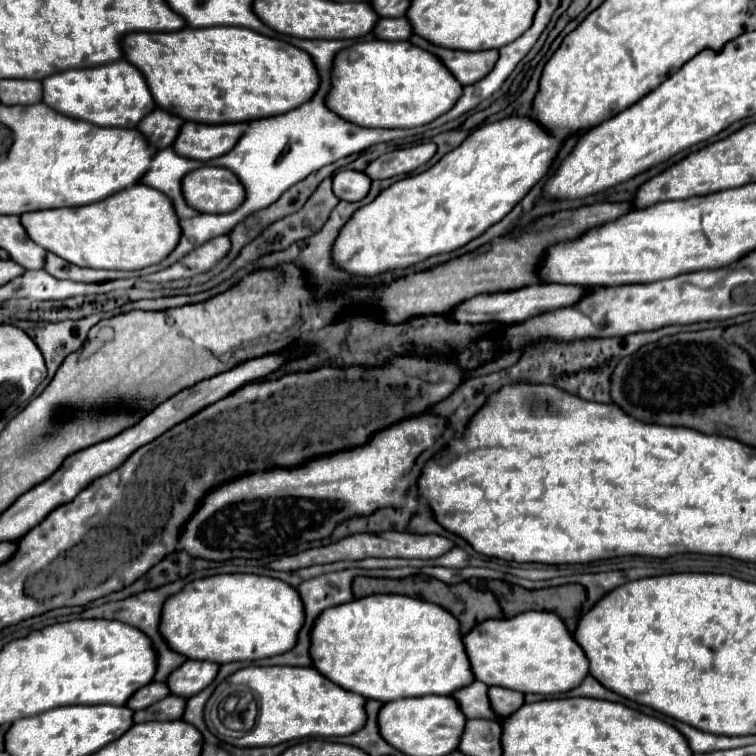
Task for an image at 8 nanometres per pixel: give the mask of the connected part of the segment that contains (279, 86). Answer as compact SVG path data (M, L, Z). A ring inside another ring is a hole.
M233 26L183 28L165 34L133 32L123 38L123 50L125 60L143 72L157 106L203 124L251 122L285 114L311 100L321 78L301 48Z

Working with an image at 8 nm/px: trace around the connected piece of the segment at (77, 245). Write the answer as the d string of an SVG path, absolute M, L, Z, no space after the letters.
M135 184L135 188L127 188L101 202L79 208L27 212L21 216L21 224L25 226L29 238L37 240L37 244L43 246L47 252L53 252L77 266L107 268L107 270L141 270L159 264L169 252L173 252L177 240L181 238L181 228L173 204L169 204L169 198L165 198L163 192L157 192L145 184Z

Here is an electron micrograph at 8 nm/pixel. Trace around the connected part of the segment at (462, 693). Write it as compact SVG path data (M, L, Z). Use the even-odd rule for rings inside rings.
M475 680L471 686L457 690L453 694L453 698L459 702L459 706L467 718L493 718L497 722L503 722L503 718L493 712L487 690L489 690L487 684L481 684L479 680Z

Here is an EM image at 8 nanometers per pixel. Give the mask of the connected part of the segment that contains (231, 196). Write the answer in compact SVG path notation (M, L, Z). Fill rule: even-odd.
M203 166L183 178L187 204L197 212L222 214L237 210L245 202L245 188L227 168Z

